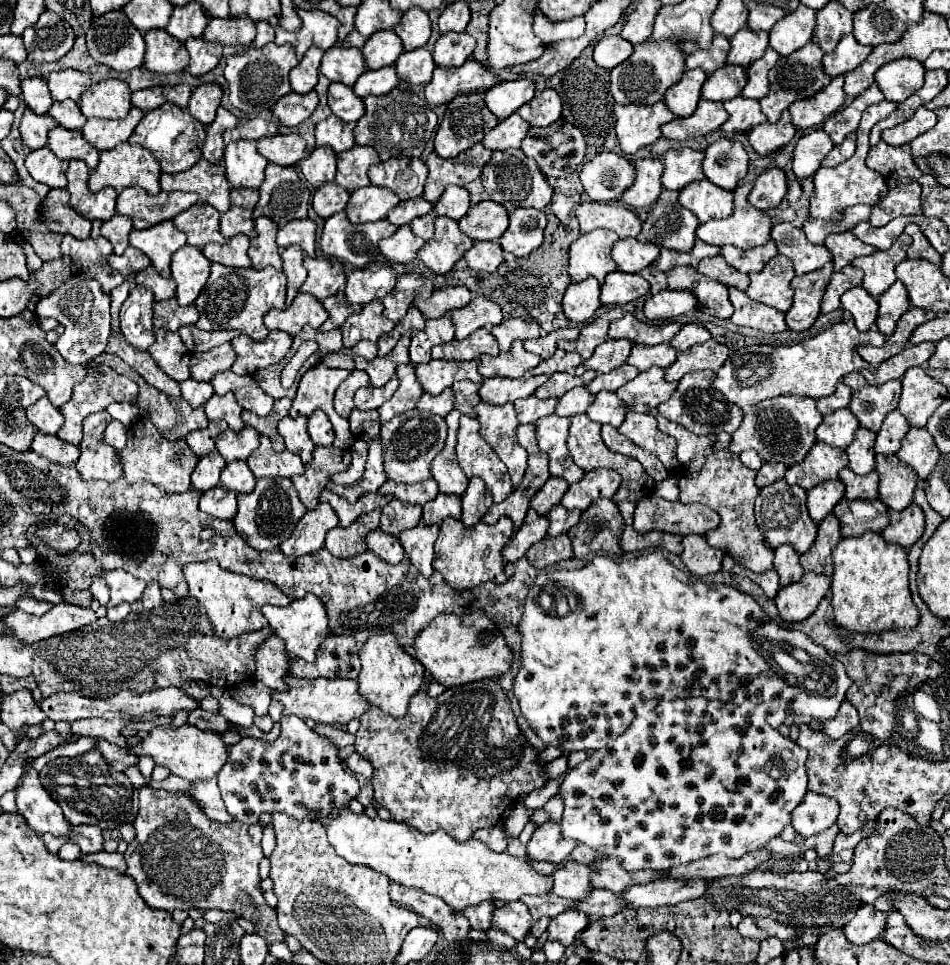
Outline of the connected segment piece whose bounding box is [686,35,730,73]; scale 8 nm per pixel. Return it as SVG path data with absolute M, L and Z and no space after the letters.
M714 35L712 45L708 49L698 49L696 53L690 53L686 57L686 67L688 69L704 69L706 73L712 73L714 69L722 67L726 63L730 51L730 41L724 35Z

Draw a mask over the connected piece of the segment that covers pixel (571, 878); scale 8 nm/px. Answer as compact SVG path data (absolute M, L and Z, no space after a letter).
M564 861L562 869L554 873L554 887L552 891L560 897L582 901L594 889L592 883L592 867L582 865L576 861Z

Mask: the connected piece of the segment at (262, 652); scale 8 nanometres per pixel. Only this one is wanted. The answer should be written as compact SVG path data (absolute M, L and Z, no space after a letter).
M268 637L266 643L260 645L260 649L256 651L256 679L276 691L288 689L288 683L284 679L288 675L288 659L290 657L288 653L284 653L284 643L278 637Z

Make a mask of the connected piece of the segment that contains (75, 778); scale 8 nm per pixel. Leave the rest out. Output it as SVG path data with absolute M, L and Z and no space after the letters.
M92 749L76 757L58 757L48 765L48 793L64 809L66 819L74 825L96 825L102 831L118 829L136 819L136 789L124 773L114 771L100 751Z

